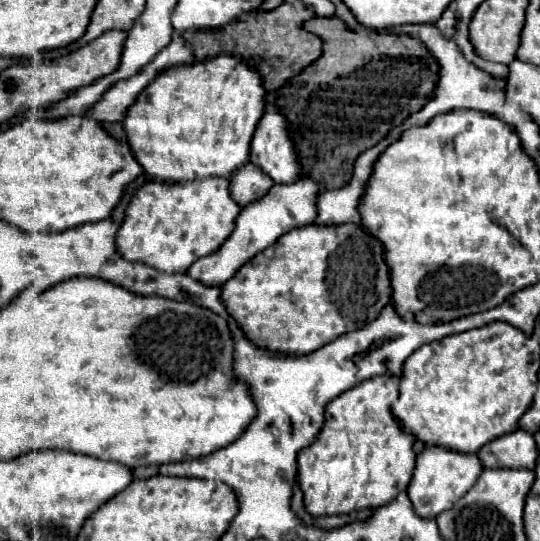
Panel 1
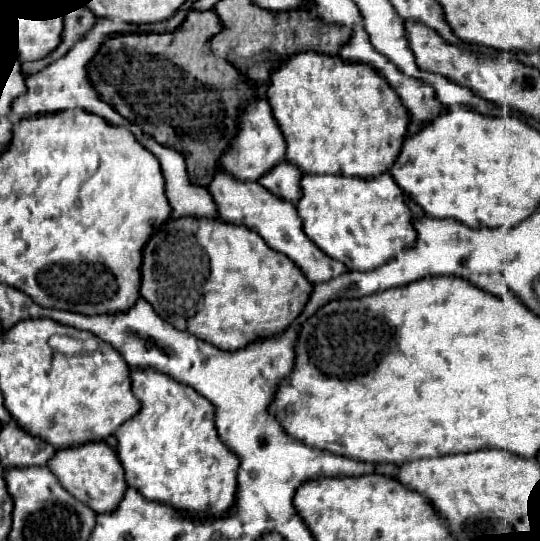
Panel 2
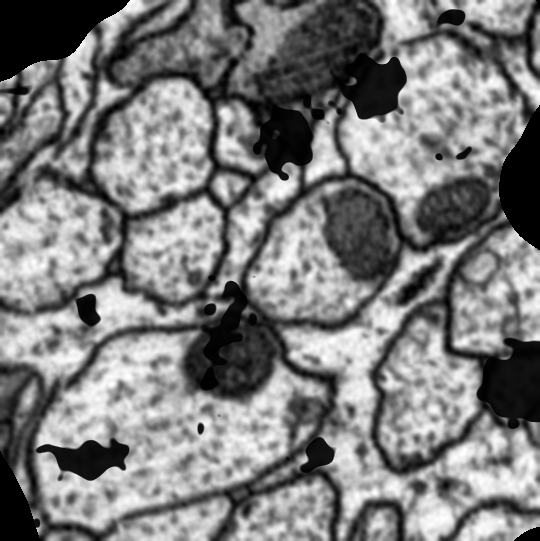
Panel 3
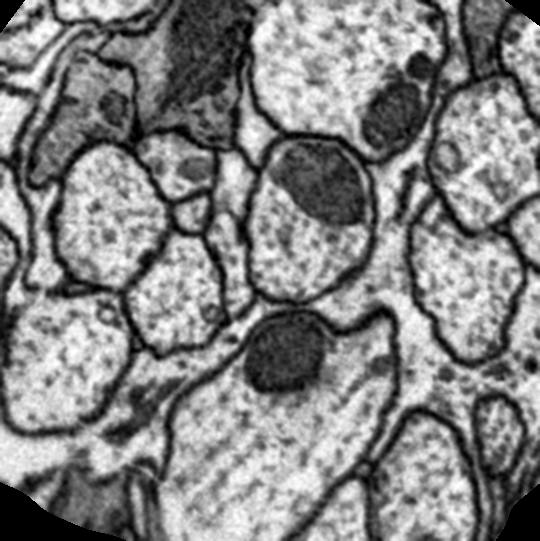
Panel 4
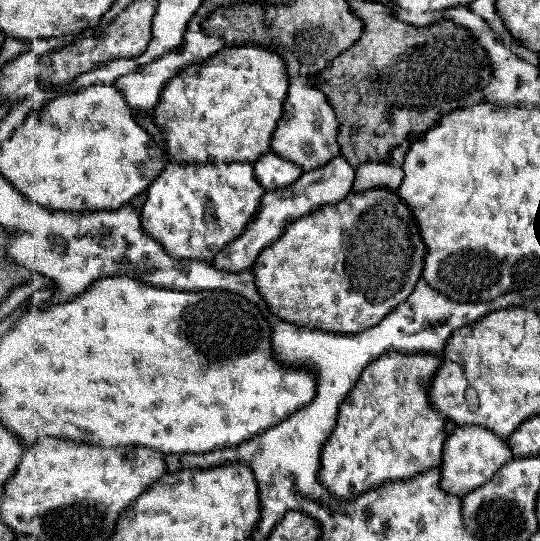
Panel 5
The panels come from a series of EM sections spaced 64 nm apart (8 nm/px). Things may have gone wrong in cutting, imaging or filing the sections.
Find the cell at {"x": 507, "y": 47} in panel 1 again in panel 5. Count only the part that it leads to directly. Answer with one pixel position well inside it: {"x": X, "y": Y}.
{"x": 525, "y": 5}

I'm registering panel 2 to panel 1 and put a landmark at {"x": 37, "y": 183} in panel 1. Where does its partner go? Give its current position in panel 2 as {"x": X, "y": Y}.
{"x": 502, "y": 183}

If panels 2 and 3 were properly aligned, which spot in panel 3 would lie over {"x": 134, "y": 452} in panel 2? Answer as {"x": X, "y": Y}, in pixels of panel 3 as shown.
{"x": 463, "y": 389}

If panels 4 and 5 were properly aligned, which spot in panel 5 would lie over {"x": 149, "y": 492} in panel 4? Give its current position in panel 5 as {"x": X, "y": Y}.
{"x": 20, "y": 305}

